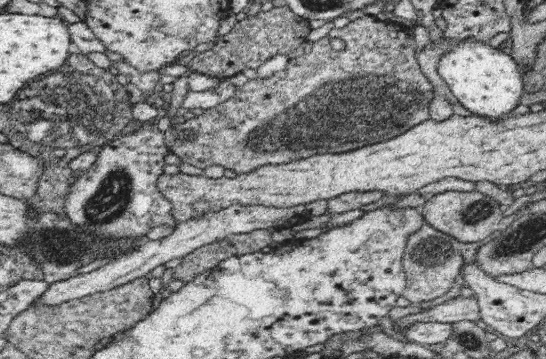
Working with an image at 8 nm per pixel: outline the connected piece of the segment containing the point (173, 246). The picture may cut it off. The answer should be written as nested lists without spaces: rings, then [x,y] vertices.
[[[233,205],[233,207],[227,207],[219,213],[205,214],[197,219],[178,222],[171,235],[163,239],[157,241],[144,240],[131,253],[122,254],[107,263],[107,265],[91,271],[91,273],[78,274],[69,277],[69,279],[49,284],[47,291],[41,293],[41,297],[35,299],[33,306],[37,306],[37,308],[39,306],[49,306],[51,308],[97,292],[104,292],[135,279],[145,278],[155,268],[163,266],[167,262],[177,259],[177,257],[182,258],[204,245],[218,242],[231,235],[231,233],[249,233],[249,231],[255,231],[255,229],[269,229],[269,227],[291,228],[309,216],[310,214],[304,205],[289,208],[265,207],[263,205],[251,205],[249,207]]]

